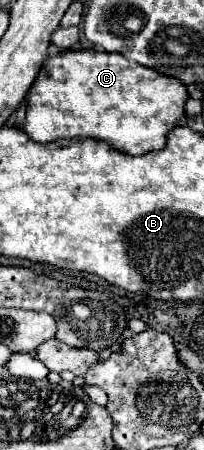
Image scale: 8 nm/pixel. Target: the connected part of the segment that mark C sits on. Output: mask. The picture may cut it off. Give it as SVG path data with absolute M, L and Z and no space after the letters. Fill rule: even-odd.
M67 49L57 53L55 57L47 57L35 83L31 85L25 97L27 117L23 123L23 131L37 143L93 137L103 139L129 155L143 155L165 145L167 133L185 117L183 105L187 97L187 87L179 79L151 71L135 61L125 59L119 53L107 53L103 49Z

